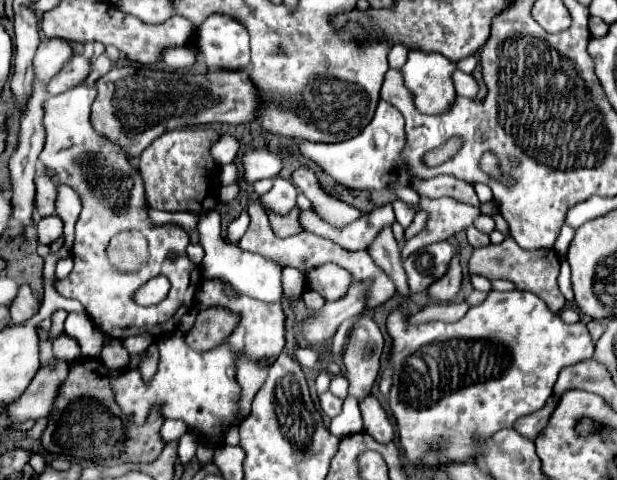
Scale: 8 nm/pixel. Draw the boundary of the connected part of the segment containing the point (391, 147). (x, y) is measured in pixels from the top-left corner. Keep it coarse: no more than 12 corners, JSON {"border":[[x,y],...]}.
{"border":[[380,101],[360,135],[296,141],[336,183],[382,189],[402,169],[404,117]]}

